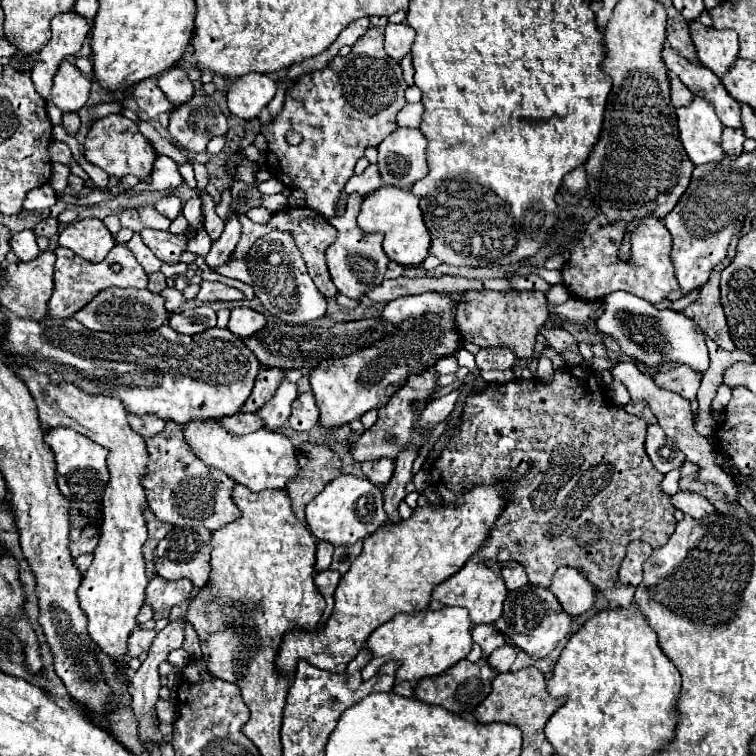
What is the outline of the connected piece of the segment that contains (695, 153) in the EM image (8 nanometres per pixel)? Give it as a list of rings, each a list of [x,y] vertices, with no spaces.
[[[694,96],[694,100],[688,106],[680,108],[676,114],[680,142],[688,158],[696,166],[706,162],[720,162],[724,158],[724,150],[720,146],[724,126],[718,120],[712,104],[704,98]]]

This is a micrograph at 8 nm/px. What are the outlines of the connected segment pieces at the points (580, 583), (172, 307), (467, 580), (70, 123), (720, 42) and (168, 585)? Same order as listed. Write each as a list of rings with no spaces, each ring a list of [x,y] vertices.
[[[568,566],[556,570],[550,590],[556,594],[562,608],[572,616],[584,614],[596,604],[594,584],[590,584],[590,580],[586,580],[586,576],[580,570]]]
[[[166,286],[160,296],[164,296],[164,304],[168,308],[168,312],[176,312],[182,304],[180,304],[180,290],[174,286]]]
[[[468,560],[452,578],[444,580],[442,584],[438,584],[438,588],[434,588],[432,598],[442,602],[444,606],[462,606],[470,612],[470,620],[472,624],[490,624],[496,622],[502,614],[502,606],[506,600],[506,586],[502,576],[498,576],[492,568],[488,568],[482,562],[472,562]]]
[[[64,112],[64,116],[62,116],[62,126],[74,136],[74,134],[78,132],[78,128],[80,128],[80,118],[78,118],[78,114],[74,114],[74,112]]]
[[[698,20],[688,22],[692,42],[698,52],[698,60],[702,66],[710,68],[716,76],[728,72],[738,54],[738,36],[732,30],[716,30],[706,28]]]
[[[154,576],[146,588],[146,604],[154,610],[154,620],[168,618],[172,606],[184,604],[190,598],[192,582],[188,578],[180,580],[164,580],[162,576]]]

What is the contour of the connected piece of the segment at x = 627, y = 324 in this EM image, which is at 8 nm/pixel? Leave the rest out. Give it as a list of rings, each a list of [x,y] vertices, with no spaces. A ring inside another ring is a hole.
[[[616,290],[608,294],[602,300],[602,306],[604,312],[596,320],[596,326],[602,334],[618,342],[624,358],[632,362],[642,362],[650,368],[662,364],[674,364],[674,366],[686,364],[700,374],[708,370],[710,356],[708,356],[704,332],[692,318],[674,310],[658,310],[654,304],[624,290]]]

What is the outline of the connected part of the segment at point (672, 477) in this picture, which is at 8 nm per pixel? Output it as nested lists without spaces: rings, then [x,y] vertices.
[[[672,470],[672,472],[668,472],[666,476],[664,476],[664,480],[662,480],[662,490],[669,496],[673,496],[675,493],[679,491],[679,480],[680,473],[679,470]]]

